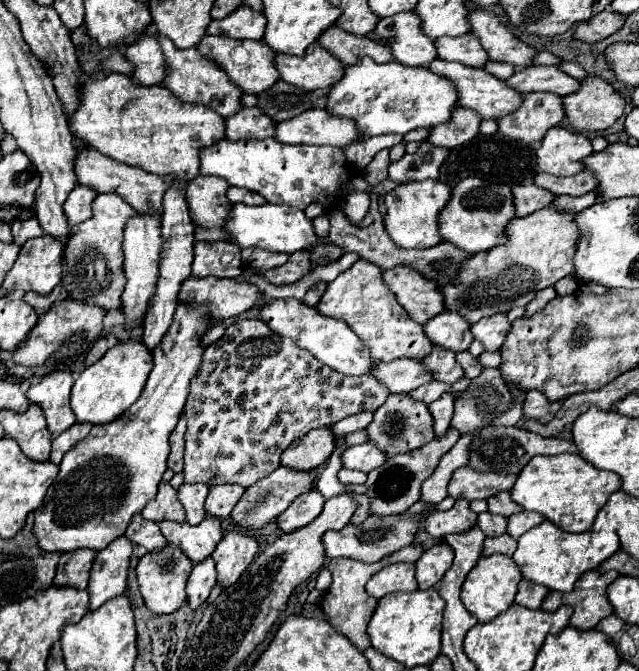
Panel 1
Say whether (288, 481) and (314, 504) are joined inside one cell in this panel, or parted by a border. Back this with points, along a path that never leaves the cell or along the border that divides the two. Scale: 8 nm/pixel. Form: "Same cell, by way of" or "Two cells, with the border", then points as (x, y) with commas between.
Two cells, with the border (275, 521), (300, 494), (314, 487)

